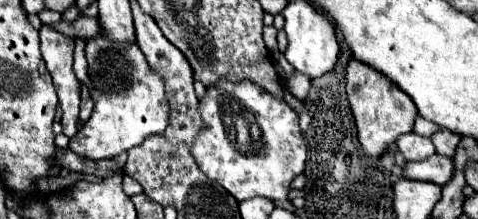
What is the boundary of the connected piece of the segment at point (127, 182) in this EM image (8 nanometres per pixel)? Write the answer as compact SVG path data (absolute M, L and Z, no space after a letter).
M123 175L123 191L125 191L125 195L133 197L133 195L137 195L137 193L143 193L143 187L141 187L133 177Z

